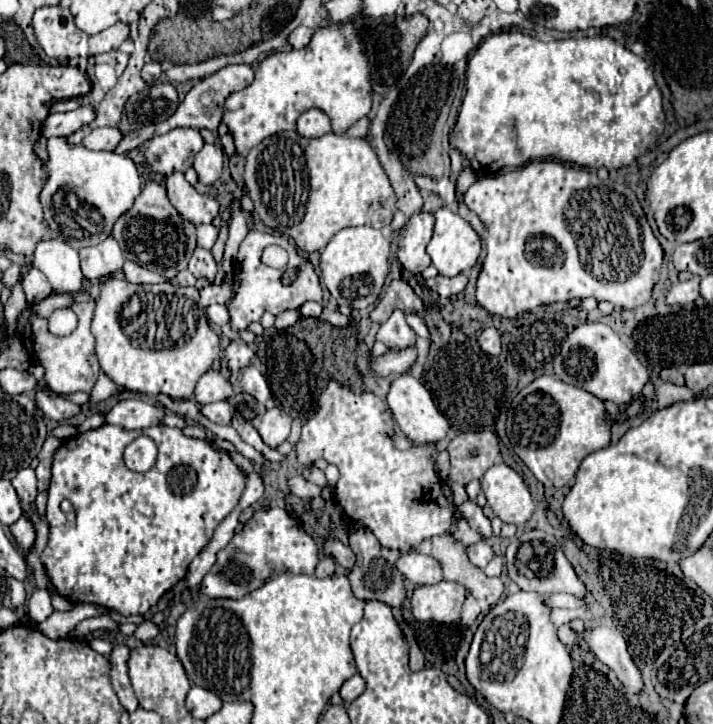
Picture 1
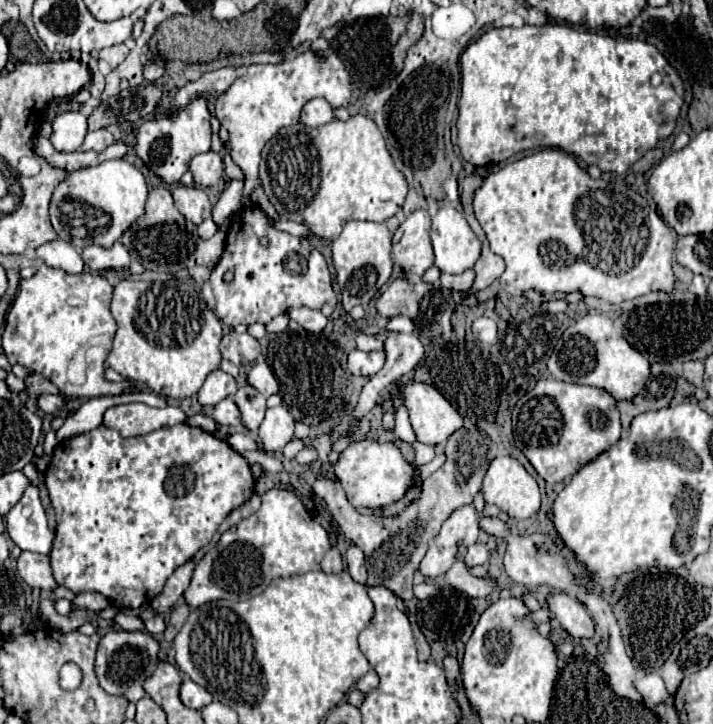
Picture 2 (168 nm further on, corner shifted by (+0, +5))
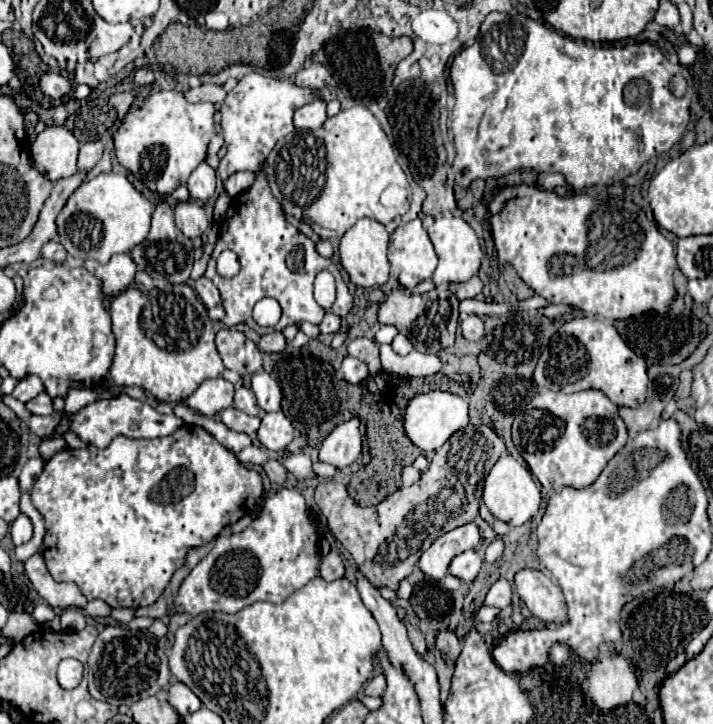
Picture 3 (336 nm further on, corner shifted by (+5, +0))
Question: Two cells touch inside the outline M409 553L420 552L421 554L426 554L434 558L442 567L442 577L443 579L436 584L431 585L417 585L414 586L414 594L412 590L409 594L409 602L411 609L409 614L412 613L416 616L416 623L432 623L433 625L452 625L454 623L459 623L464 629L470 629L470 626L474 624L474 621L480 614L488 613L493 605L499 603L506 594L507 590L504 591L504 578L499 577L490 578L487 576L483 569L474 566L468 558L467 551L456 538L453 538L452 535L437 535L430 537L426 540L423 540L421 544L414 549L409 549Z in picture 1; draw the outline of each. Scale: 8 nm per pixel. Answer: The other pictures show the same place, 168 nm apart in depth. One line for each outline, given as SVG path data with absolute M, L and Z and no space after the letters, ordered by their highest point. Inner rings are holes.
M437 535L423 540L421 544L414 549L409 549L409 553L420 552L421 554L426 554L434 558L442 567L442 577L444 580L451 582L459 582L463 586L467 586L471 593L468 595L467 601L464 602L461 619L459 621L459 626L464 629L470 629L470 626L474 624L474 621L480 614L488 613L493 605L499 603L506 594L507 590L504 591L504 578L499 577L490 578L487 576L483 569L474 566L468 558L467 551L456 538L452 535Z
M442 579L431 585L414 586L409 594L412 613L416 623L452 625L459 623L463 604L471 591L459 582Z

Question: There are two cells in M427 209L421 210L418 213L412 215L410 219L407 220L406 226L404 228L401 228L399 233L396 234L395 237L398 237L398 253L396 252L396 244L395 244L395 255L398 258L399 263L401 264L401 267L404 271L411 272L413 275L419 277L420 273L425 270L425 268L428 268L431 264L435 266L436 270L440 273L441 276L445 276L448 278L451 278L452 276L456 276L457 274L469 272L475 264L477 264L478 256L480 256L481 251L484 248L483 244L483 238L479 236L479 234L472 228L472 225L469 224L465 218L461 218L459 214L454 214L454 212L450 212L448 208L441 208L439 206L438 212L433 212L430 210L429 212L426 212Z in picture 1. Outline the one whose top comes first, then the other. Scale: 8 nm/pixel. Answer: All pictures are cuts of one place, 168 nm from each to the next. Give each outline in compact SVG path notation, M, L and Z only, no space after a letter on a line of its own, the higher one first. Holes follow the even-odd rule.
M440 206L437 211L434 212L433 236L427 246L427 254L430 256L431 264L443 277L451 278L457 274L469 272L477 264L478 256L484 248L483 238L459 214L454 214L448 208Z
M424 209L412 215L395 236L398 237L398 253L395 244L395 255L402 269L417 277L431 265L427 246L433 236L435 216L432 210L426 211Z

